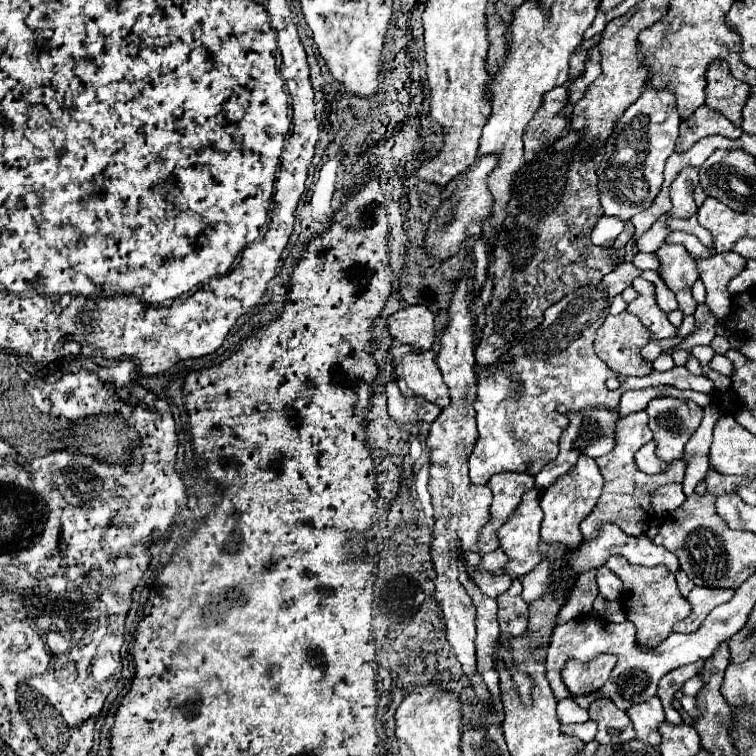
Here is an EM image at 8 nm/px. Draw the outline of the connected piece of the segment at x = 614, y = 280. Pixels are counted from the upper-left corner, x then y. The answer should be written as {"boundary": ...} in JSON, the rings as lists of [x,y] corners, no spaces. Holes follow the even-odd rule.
{"boundary":[[[620,263],[612,273],[608,273],[600,285],[596,287],[582,287],[576,289],[574,293],[568,293],[566,297],[562,297],[562,301],[558,301],[556,305],[548,307],[544,313],[544,321],[538,325],[538,329],[530,331],[526,335],[526,339],[518,341],[516,345],[512,345],[496,363],[496,373],[488,373],[488,367],[480,369],[478,375],[478,399],[476,399],[476,423],[478,423],[478,441],[476,447],[470,455],[470,481],[474,483],[488,483],[488,479],[496,473],[502,471],[516,471],[516,473],[530,473],[536,475],[542,471],[542,467],[546,463],[550,463],[552,459],[556,459],[558,455],[558,441],[562,431],[568,427],[568,417],[564,413],[560,413],[560,407],[566,407],[568,411],[582,411],[582,409],[600,409],[600,407],[608,407],[614,409],[618,407],[620,395],[624,393],[624,389],[646,389],[646,387],[656,387],[656,385],[674,385],[678,389],[692,389],[692,391],[700,391],[700,393],[712,393],[714,391],[714,383],[702,375],[692,375],[686,367],[674,367],[666,373],[658,373],[652,371],[646,377],[620,377],[610,373],[610,369],[606,369],[604,361],[594,353],[594,337],[598,327],[602,325],[604,317],[608,315],[608,307],[614,295],[622,293],[628,285],[632,285],[632,281],[640,275],[642,271],[636,269],[632,263]],[[608,377],[616,377],[620,381],[620,387],[610,391],[606,387],[606,379]]]}

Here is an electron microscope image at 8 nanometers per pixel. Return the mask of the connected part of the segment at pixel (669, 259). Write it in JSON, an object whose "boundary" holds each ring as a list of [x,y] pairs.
{"boundary":[[[662,245],[656,251],[660,261],[660,277],[674,291],[680,311],[684,315],[692,315],[696,309],[696,301],[692,299],[690,287],[698,279],[698,269],[690,253],[682,245]]]}

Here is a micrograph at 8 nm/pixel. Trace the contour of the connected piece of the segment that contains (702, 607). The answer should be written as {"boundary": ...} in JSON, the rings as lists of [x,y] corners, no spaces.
{"boundary":[[[694,587],[688,595],[688,603],[692,605],[692,613],[688,619],[678,623],[674,627],[676,633],[692,633],[700,627],[700,623],[706,619],[706,615],[716,607],[734,595],[734,589],[706,589],[706,587]]]}

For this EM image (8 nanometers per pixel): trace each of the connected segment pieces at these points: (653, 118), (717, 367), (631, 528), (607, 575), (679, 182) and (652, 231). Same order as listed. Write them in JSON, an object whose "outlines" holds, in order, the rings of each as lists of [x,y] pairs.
{"outlines":[[[[646,81],[642,95],[626,109],[604,147],[604,157],[598,167],[598,189],[604,215],[630,219],[650,207],[662,187],[664,163],[674,153],[678,127],[680,115],[676,111],[676,97],[672,89],[668,85],[658,89]]],[[[715,354],[710,362],[710,367],[722,375],[728,375],[728,377],[732,377],[732,373],[734,373],[734,365],[724,355]]],[[[646,411],[618,417],[616,431],[614,431],[616,445],[614,445],[612,453],[606,453],[596,459],[600,473],[604,477],[604,489],[602,489],[602,495],[596,501],[594,509],[590,511],[590,515],[584,517],[584,521],[580,521],[580,533],[584,537],[584,541],[598,537],[598,531],[602,529],[602,525],[608,525],[608,523],[616,523],[626,535],[646,535],[646,531],[654,519],[654,509],[650,505],[650,497],[654,495],[654,489],[668,485],[668,483],[682,483],[682,477],[684,477],[684,461],[682,459],[670,463],[670,467],[658,475],[646,475],[634,465],[634,453],[648,439],[652,439],[652,431],[648,429],[644,419],[648,419]]],[[[602,566],[597,570],[596,581],[600,597],[606,597],[606,601],[612,601],[612,599],[620,597],[622,583],[618,581],[618,577],[614,573],[608,571],[607,567]]],[[[682,171],[676,181],[670,185],[670,199],[672,199],[672,209],[670,215],[674,217],[690,217],[698,211],[692,191],[698,185],[698,171]]],[[[662,217],[638,239],[638,249],[644,253],[654,253],[662,245],[662,241],[668,233],[670,233],[670,229],[664,225],[664,217]]]]}

